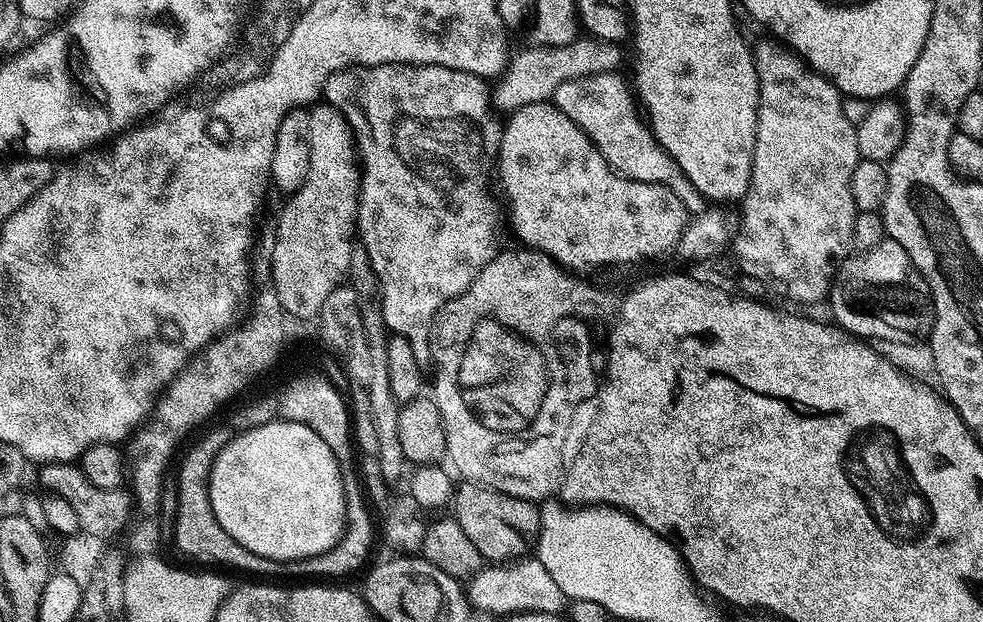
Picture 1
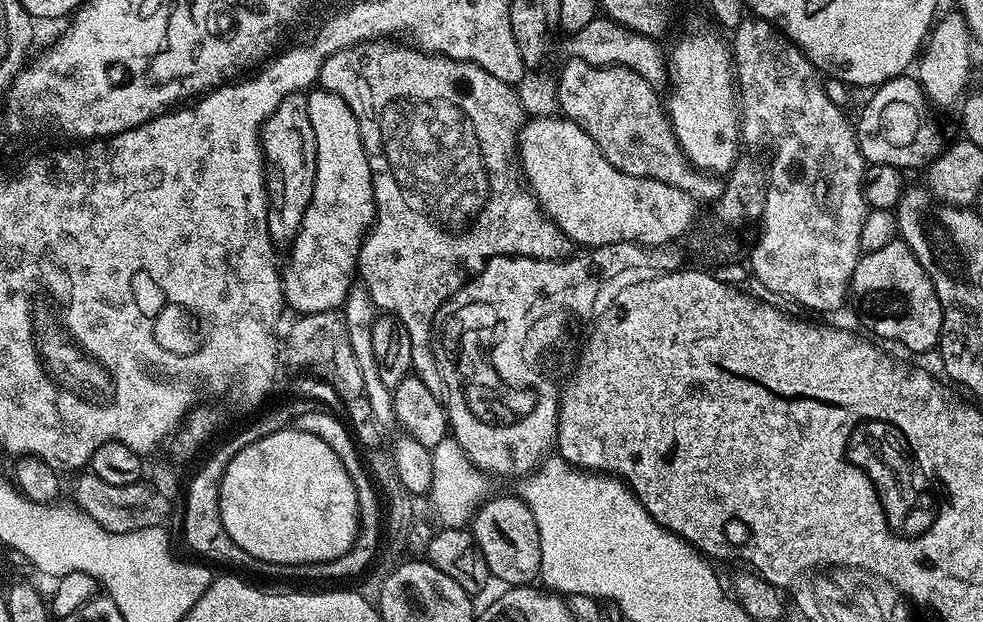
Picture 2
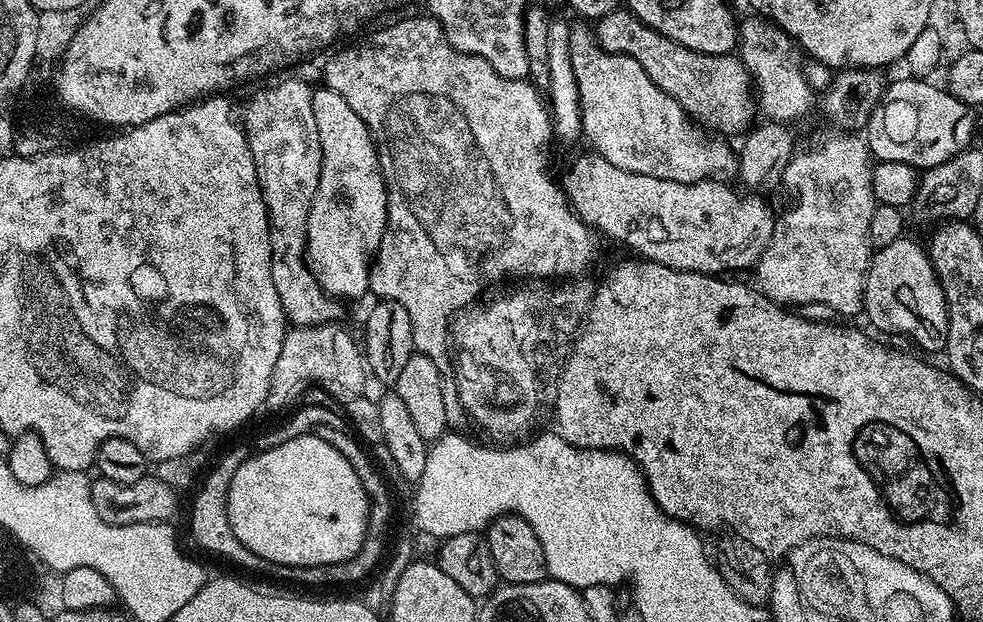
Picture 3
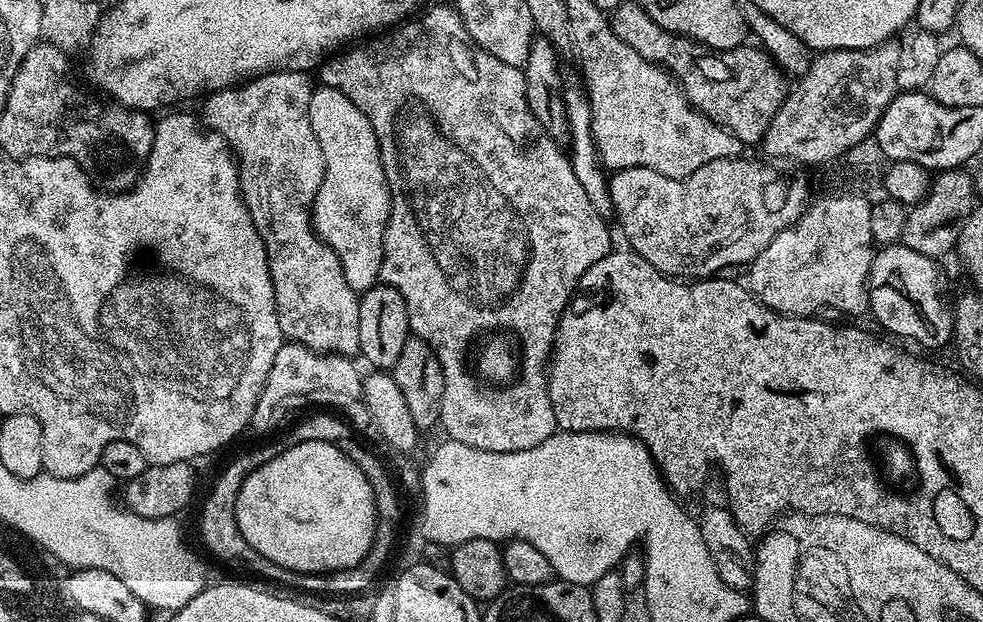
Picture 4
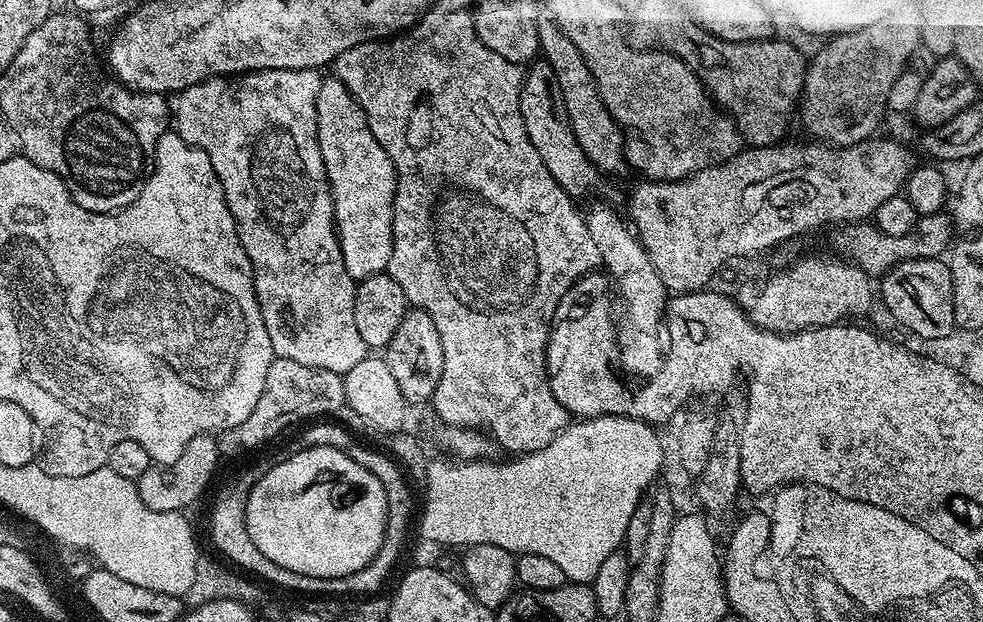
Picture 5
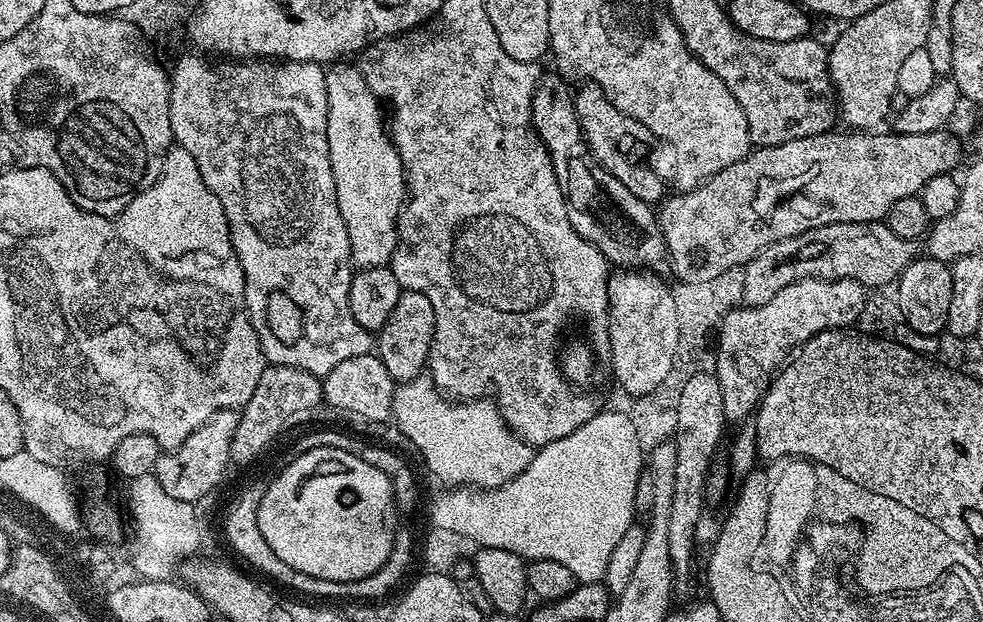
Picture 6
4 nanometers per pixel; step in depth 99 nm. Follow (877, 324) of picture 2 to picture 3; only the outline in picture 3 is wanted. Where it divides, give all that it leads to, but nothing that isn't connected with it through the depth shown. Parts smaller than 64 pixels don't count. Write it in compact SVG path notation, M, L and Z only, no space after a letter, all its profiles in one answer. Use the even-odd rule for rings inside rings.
M909 238L890 242L890 246L879 249L871 257L868 272L864 276L863 315L876 328L884 332L897 332L900 336L909 336L920 348L928 352L943 353L948 346L948 303L940 285L940 275L934 270L925 245L915 244Z

